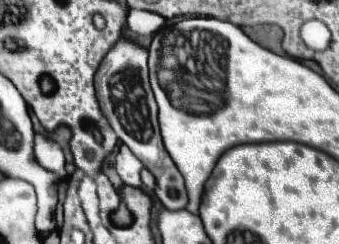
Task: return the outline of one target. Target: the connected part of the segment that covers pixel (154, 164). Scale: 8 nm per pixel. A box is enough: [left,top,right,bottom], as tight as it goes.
[95,39,187,209]

